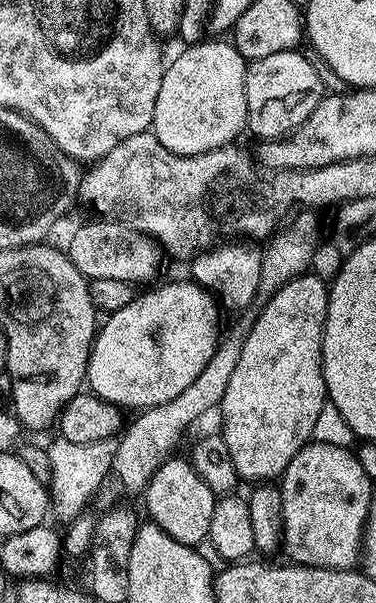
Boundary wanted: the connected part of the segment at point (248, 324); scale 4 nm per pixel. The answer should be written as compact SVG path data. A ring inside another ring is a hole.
M303 209L290 221L284 222L276 230L275 234L266 240L262 248L263 260L261 261L260 280L257 283L257 291L253 301L238 312L238 319L227 331L222 334L219 345L214 351L209 364L197 375L195 381L179 393L172 401L165 401L162 405L144 408L132 424L124 428L118 438L116 453L112 466L112 474L129 489L144 490L153 473L166 460L169 452L179 441L186 436L190 423L206 412L208 408L221 405L225 395L226 386L233 375L234 366L241 357L242 346L252 332L253 324L260 316L260 311L267 302L289 281L293 281L298 275L304 274L310 268L313 261L313 253L319 248L321 236L319 236L319 219L314 210Z

